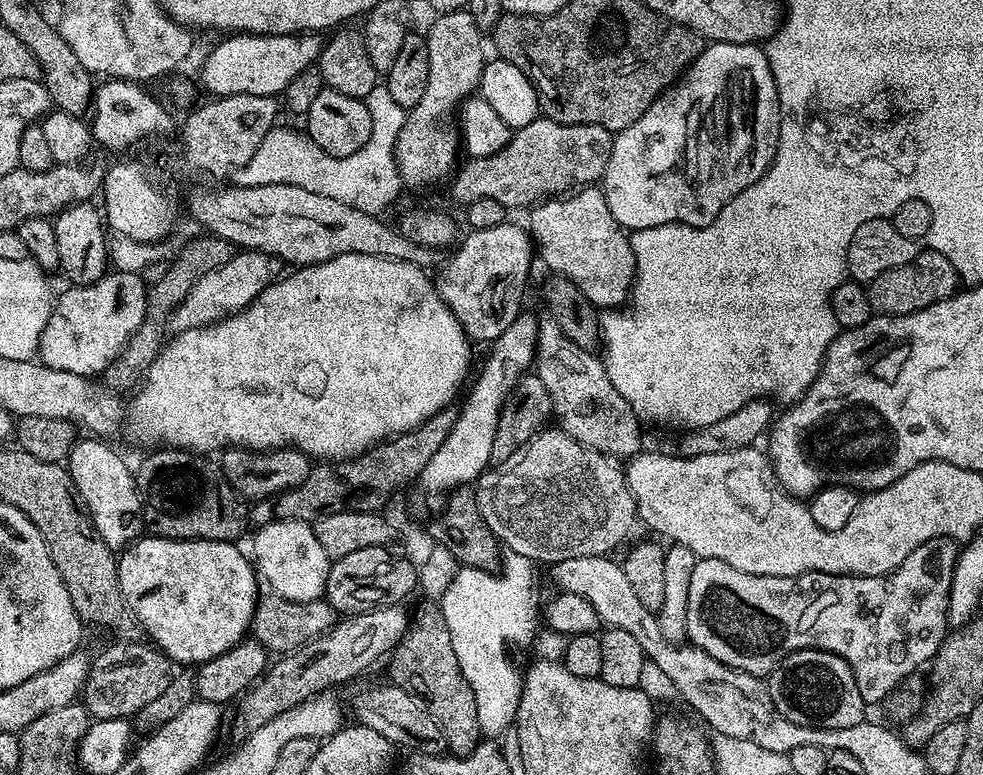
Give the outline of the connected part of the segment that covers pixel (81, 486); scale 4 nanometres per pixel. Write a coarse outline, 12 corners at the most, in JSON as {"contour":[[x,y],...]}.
{"contour":[[100,438],[66,467],[102,542],[145,531],[133,469]]}

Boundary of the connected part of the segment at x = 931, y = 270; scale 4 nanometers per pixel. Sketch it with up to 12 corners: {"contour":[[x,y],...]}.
{"contour":[[917,251],[867,285],[872,311],[905,316],[957,288],[950,258]]}

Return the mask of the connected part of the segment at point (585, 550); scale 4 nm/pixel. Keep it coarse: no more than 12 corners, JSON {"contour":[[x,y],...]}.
{"contour":[[556,426],[485,470],[478,510],[545,566],[638,524],[625,469]]}

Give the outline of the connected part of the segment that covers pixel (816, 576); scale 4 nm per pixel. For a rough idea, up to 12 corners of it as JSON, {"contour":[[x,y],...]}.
{"contour":[[953,541],[885,576],[697,559],[688,640],[761,678],[817,648],[887,701],[950,631]]}

